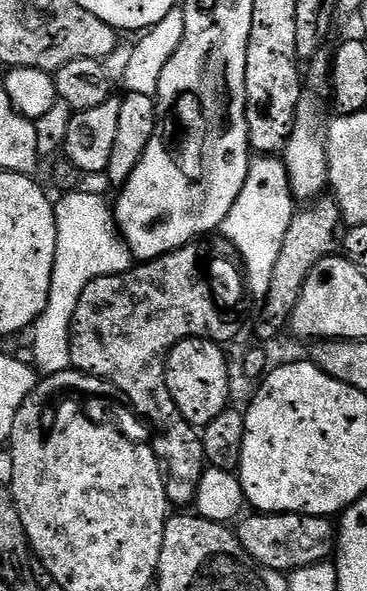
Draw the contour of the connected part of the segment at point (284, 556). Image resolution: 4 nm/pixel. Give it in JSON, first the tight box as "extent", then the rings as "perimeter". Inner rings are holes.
{"extent":[235,513,337,572],"perimeter":[[[250,513],[236,523],[235,533],[243,552],[259,564],[272,570],[292,572],[302,570],[316,562],[329,562],[337,548],[337,526],[332,517],[320,518],[314,514]]]}

